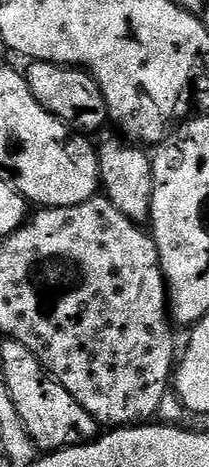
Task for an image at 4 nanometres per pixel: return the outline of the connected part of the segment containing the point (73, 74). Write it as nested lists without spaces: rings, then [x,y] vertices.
[[[32,61],[25,77],[29,84],[29,92],[35,102],[41,104],[45,112],[49,112],[60,123],[68,122],[72,131],[99,130],[108,125],[105,96],[101,96],[101,88],[95,83],[95,77],[77,66],[63,66],[61,63]]]

